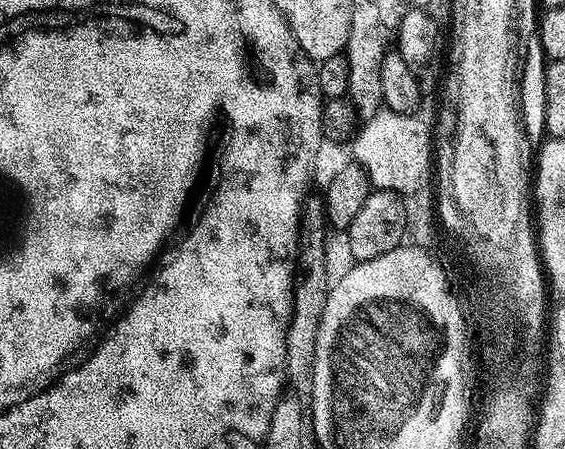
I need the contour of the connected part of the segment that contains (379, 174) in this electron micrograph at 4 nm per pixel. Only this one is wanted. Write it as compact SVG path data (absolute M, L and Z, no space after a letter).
M387 107L366 119L351 148L352 157L370 176L374 189L389 190L403 196L419 191L433 176L433 130L420 115L393 112Z

